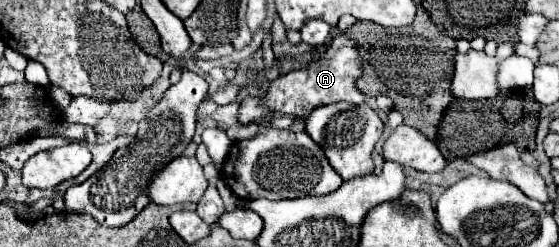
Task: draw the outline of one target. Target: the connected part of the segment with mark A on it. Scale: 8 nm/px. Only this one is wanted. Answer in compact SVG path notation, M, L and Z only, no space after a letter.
M340 33L330 41L328 49L318 59L310 61L308 67L274 79L264 97L258 97L258 95L256 97L252 97L252 95L246 97L240 103L238 121L242 125L254 123L264 115L266 107L270 111L276 111L276 113L282 113L282 115L292 115L292 117L304 117L306 119L310 115L310 111L318 105L336 103L336 101L350 101L350 103L358 105L358 103L364 101L364 95L356 87L356 81L360 77L362 77L362 59L360 59L360 53L358 53L358 45L356 45L354 39L348 39L344 33Z

